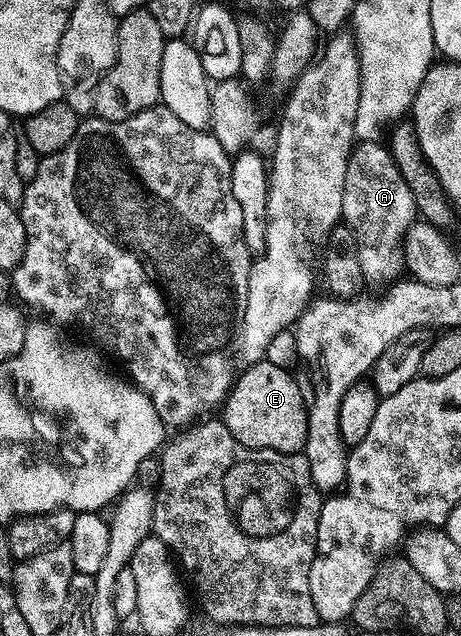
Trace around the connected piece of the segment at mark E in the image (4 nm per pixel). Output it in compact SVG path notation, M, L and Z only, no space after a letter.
M263 357L257 363L251 363L245 368L242 376L233 380L224 402L221 404L220 418L223 425L240 441L240 445L252 449L272 449L276 453L297 455L305 448L308 433L308 417L306 416L306 397L304 387L298 383L278 363L269 363L269 358Z

